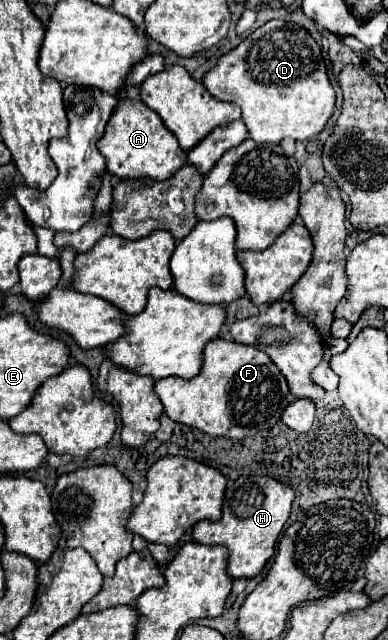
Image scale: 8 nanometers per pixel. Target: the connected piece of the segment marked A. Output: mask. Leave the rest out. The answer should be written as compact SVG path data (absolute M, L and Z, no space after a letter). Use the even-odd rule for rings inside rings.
M138 97L122 99L108 119L106 133L98 141L100 153L106 157L106 167L120 179L150 177L156 181L170 179L188 161L186 151L178 145L178 139L164 127L162 119L148 109Z

